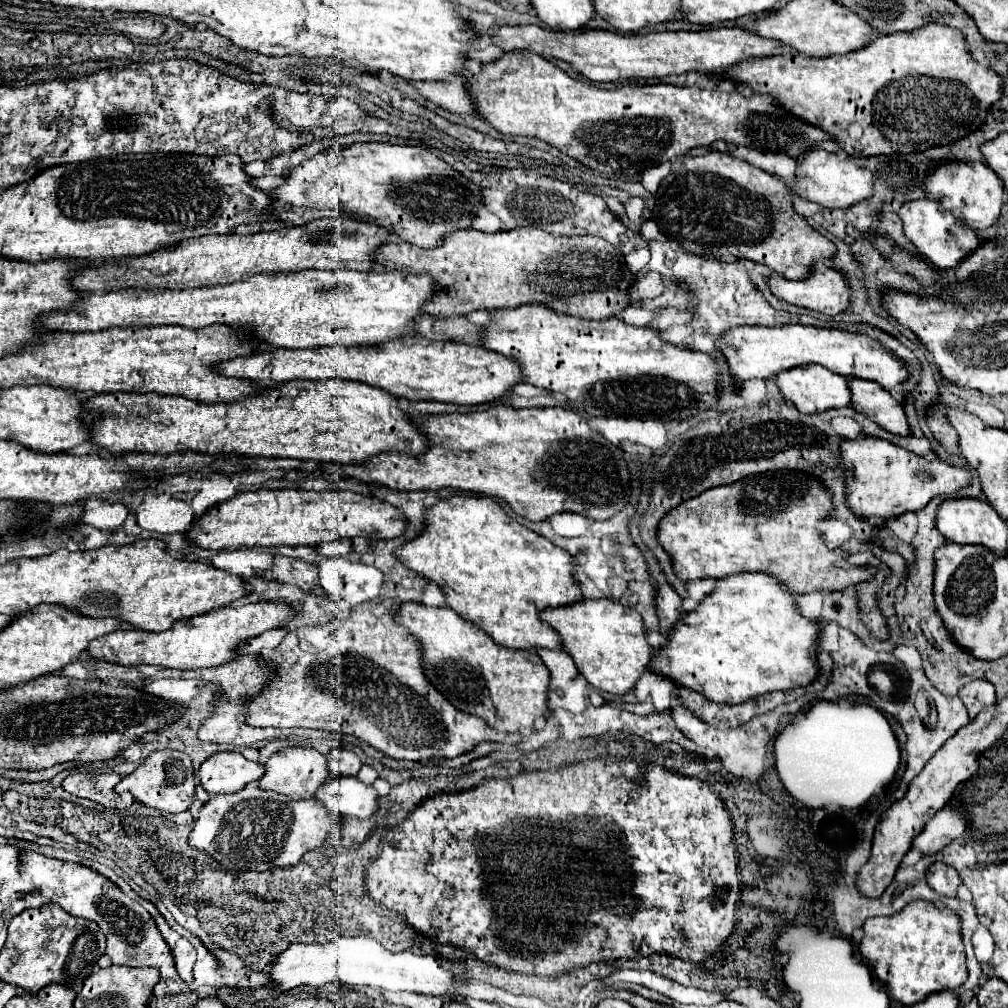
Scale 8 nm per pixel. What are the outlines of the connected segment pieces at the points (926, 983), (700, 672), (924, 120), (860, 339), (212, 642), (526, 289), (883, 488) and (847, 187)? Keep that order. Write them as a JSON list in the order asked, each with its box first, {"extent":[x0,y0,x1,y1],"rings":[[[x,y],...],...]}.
[{"extent":[860,900,968,1006],"rings":[[[914,900],[892,916],[868,918],[864,922],[864,938],[860,942],[860,954],[864,956],[876,978],[886,986],[888,994],[906,1006],[922,1002],[926,996],[938,990],[958,990],[968,978],[966,954],[960,934],[960,918],[954,914],[954,910],[938,908],[936,904],[924,900]]]},{"extent":[648,572,818,704],"rings":[[[760,572],[730,574],[720,578],[716,588],[704,596],[704,600],[692,612],[686,612],[680,622],[676,622],[666,646],[652,654],[648,670],[672,680],[674,684],[692,688],[712,702],[740,704],[760,694],[804,688],[812,684],[818,674],[818,664],[812,654],[818,632],[818,624],[798,614],[794,594],[780,586],[776,578]]]},{"extent":[716,24,1002,158],"rings":[[[926,24],[920,30],[912,30],[912,32],[898,32],[898,34],[890,34],[890,36],[882,36],[882,38],[874,38],[872,42],[868,42],[868,46],[862,46],[860,50],[848,52],[848,54],[836,54],[836,56],[826,56],[826,58],[804,58],[800,54],[778,54],[778,56],[768,56],[768,58],[754,58],[754,60],[744,60],[738,62],[736,66],[730,66],[728,70],[724,70],[722,74],[716,74],[740,84],[748,84],[752,88],[754,94],[770,94],[772,100],[776,102],[776,106],[780,106],[782,110],[786,110],[788,114],[792,114],[794,118],[806,120],[812,126],[820,126],[820,130],[832,134],[832,138],[836,140],[836,144],[852,158],[860,158],[862,156],[876,156],[876,154],[912,154],[912,152],[922,152],[934,146],[944,146],[950,142],[958,142],[960,138],[964,138],[968,132],[976,132],[976,128],[982,126],[990,104],[998,102],[1002,96],[1002,78],[988,66],[980,66],[966,50],[966,40],[962,38],[962,34],[956,28],[948,28],[948,26],[940,26],[940,24]]]},{"extent":[716,324,908,390],"rings":[[[790,324],[782,328],[762,328],[762,326],[738,326],[724,332],[716,338],[716,348],[728,362],[728,370],[734,380],[750,380],[750,378],[772,378],[782,370],[804,366],[804,364],[820,364],[834,374],[854,376],[862,380],[878,382],[882,388],[892,390],[900,382],[908,378],[908,364],[900,362],[888,348],[874,342],[864,334],[850,334],[844,330],[816,328]]]},{"extent":[86,602,292,670],"rings":[[[256,602],[244,604],[240,608],[218,608],[202,616],[192,616],[176,620],[166,632],[144,632],[144,630],[114,630],[92,640],[86,652],[92,660],[106,660],[120,666],[160,666],[160,668],[178,668],[178,670],[196,670],[220,666],[236,658],[238,646],[266,630],[284,626],[292,618],[292,608],[286,604],[274,602]]]},{"extent":[374,228,632,320],"rings":[[[514,228],[508,232],[496,232],[496,234],[484,234],[484,232],[476,232],[476,230],[456,230],[456,234],[448,234],[448,238],[444,238],[442,246],[436,248],[418,248],[412,246],[408,242],[384,242],[380,244],[380,248],[374,250],[374,264],[386,270],[404,270],[404,272],[416,272],[416,274],[430,274],[432,280],[436,282],[436,298],[432,298],[432,302],[428,302],[428,306],[424,306],[424,314],[430,314],[434,318],[448,318],[448,316],[462,316],[468,314],[472,310],[494,310],[494,308],[518,308],[522,304],[544,304],[544,306],[552,306],[552,310],[556,310],[558,314],[568,314],[568,316],[576,316],[576,318],[588,318],[588,320],[602,320],[602,318],[610,318],[616,312],[620,312],[622,308],[626,308],[630,304],[628,300],[628,288],[632,284],[632,274],[624,264],[624,256],[606,240],[602,238],[594,238],[594,236],[552,236],[546,234],[544,230],[538,228]]]},{"extent":[840,436,970,518],"rings":[[[872,436],[854,440],[842,438],[840,460],[844,462],[846,474],[846,504],[860,518],[896,518],[904,512],[918,512],[934,496],[952,496],[970,482],[970,474],[964,468],[950,466],[938,458],[924,460],[922,456]]]},{"extent":[794,150,874,208],"rings":[[[810,150],[808,154],[804,154],[804,158],[800,158],[796,166],[794,194],[810,202],[816,202],[824,208],[848,208],[856,202],[872,198],[872,182],[874,182],[872,172],[858,166],[848,156],[830,154],[824,150]]]}]

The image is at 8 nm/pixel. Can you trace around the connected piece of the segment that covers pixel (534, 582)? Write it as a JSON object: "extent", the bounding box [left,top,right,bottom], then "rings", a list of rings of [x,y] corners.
{"extent":[396,496,582,650],"rings":[[[450,496],[438,500],[424,512],[424,532],[404,546],[396,548],[396,558],[418,572],[420,576],[436,582],[446,596],[448,606],[464,620],[480,626],[488,636],[506,648],[554,648],[562,650],[560,636],[544,624],[538,614],[548,606],[566,606],[582,600],[582,592],[572,578],[572,558],[566,550],[554,546],[544,536],[520,526],[504,514],[504,510],[492,498],[476,496]]]}

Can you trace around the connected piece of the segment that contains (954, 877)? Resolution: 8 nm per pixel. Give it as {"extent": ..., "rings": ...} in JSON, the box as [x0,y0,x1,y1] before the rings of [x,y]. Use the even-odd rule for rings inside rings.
{"extent":[926,862,960,896],"rings":[[[944,862],[930,864],[926,872],[926,880],[938,894],[944,894],[944,896],[956,896],[956,888],[960,884],[958,872]]]}

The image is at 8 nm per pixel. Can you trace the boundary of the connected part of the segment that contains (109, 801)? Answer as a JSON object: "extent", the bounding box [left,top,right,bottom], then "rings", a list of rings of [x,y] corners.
{"extent":[62,772,134,808],"rings":[[[80,772],[80,774],[70,774],[62,782],[64,790],[70,794],[76,794],[80,798],[88,798],[94,802],[100,802],[106,808],[128,808],[134,798],[128,792],[118,794],[114,786],[120,782],[120,776],[116,772],[108,774],[92,774],[92,772]]]}

